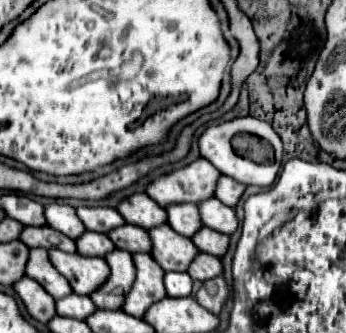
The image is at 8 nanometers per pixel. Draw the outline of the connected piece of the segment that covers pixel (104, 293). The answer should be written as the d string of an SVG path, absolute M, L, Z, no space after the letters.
M114 248L104 256L106 264L110 266L110 276L106 282L90 294L92 302L96 302L98 308L106 310L118 310L120 308L120 298L124 298L124 290L132 286L132 254L128 250Z

